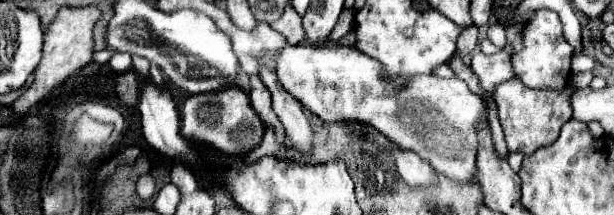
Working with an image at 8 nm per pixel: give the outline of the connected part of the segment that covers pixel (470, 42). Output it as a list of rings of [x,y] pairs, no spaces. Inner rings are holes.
[[[470,26],[466,30],[462,30],[458,42],[456,42],[456,56],[468,56],[470,52],[474,52],[474,48],[478,46],[478,28],[476,26]]]

